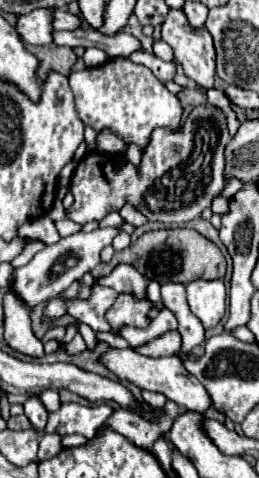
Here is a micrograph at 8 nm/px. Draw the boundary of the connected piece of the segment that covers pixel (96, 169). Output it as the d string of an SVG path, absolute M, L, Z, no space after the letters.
M204 103L190 113L182 129L154 129L150 145L142 153L140 169L136 169L132 163L116 169L116 159L108 159L108 155L90 151L78 163L70 181L74 203L66 209L66 217L84 225L88 221L100 221L106 213L118 211L126 201L130 201L150 221L194 221L202 215L204 209L212 205L218 195L222 195L224 147L228 139L230 135L224 113L218 107Z

